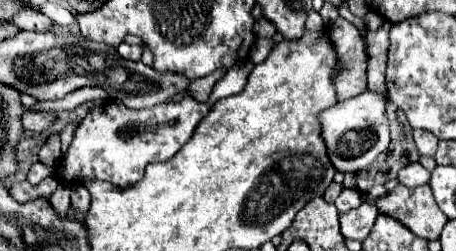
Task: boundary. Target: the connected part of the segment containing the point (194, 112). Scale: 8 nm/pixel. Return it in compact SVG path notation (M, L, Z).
M252 60L238 62L238 66L230 68L216 82L206 102L196 102L194 98L186 96L180 102L156 104L146 110L130 110L122 106L122 102L118 100L106 100L94 106L74 132L74 140L70 144L70 150L62 168L62 180L70 184L80 178L98 178L118 188L128 188L136 184L138 180L142 180L144 168L148 162L170 160L190 140L190 136L194 134L194 128L210 112L214 102L218 102L224 96L240 92L246 86L246 80L252 68L254 68Z

